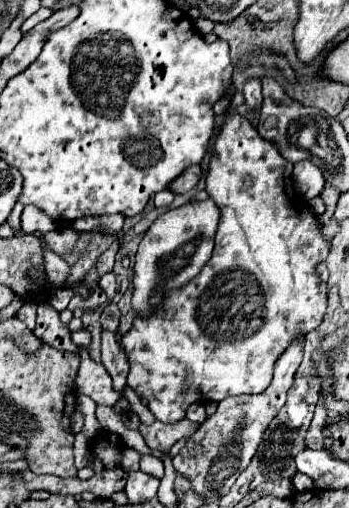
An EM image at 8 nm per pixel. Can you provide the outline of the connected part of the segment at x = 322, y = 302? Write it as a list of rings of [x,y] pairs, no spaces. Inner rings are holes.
[[[238,113],[226,115],[226,121],[224,121],[220,133],[214,139],[214,153],[212,153],[208,175],[206,175],[206,191],[208,191],[210,199],[214,199],[214,203],[220,209],[220,223],[218,223],[218,231],[216,231],[216,247],[214,247],[212,259],[204,265],[204,269],[186,287],[172,291],[170,297],[164,301],[164,305],[152,317],[148,317],[148,319],[136,317],[132,323],[132,329],[126,335],[122,335],[122,339],[120,339],[126,353],[128,353],[128,359],[130,359],[128,387],[134,389],[138,397],[148,401],[148,409],[162,423],[176,423],[176,421],[184,419],[186,407],[190,403],[198,401],[198,391],[206,399],[216,401],[216,403],[220,403],[224,397],[230,397],[230,395],[262,393],[272,381],[274,361],[280,357],[280,353],[292,343],[292,339],[298,333],[308,333],[308,331],[316,329],[324,317],[324,311],[326,311],[328,289],[324,283],[320,283],[318,273],[316,273],[316,265],[326,259],[330,243],[322,237],[322,233],[318,229],[316,215],[310,213],[312,209],[310,209],[308,201],[292,185],[292,163],[284,161],[284,157],[280,157],[280,151],[276,149],[276,145],[272,145],[272,141],[264,141],[264,137],[258,135],[256,127],[252,127],[250,121]]]

